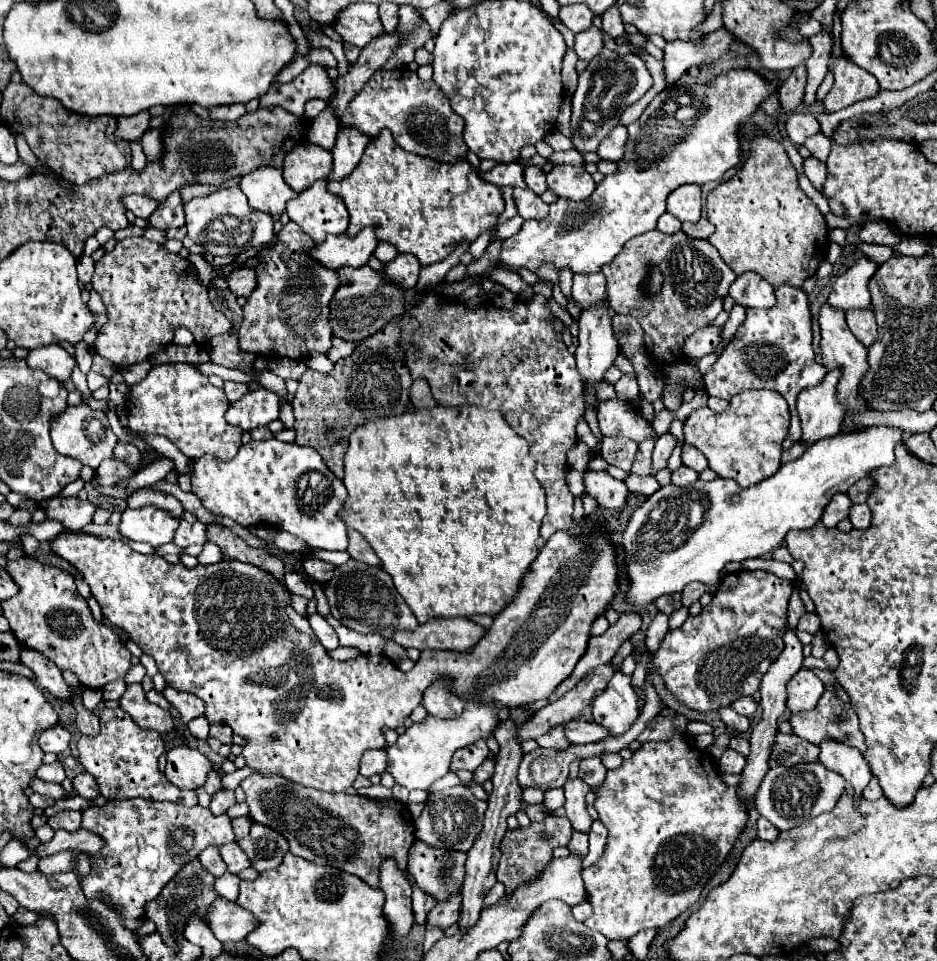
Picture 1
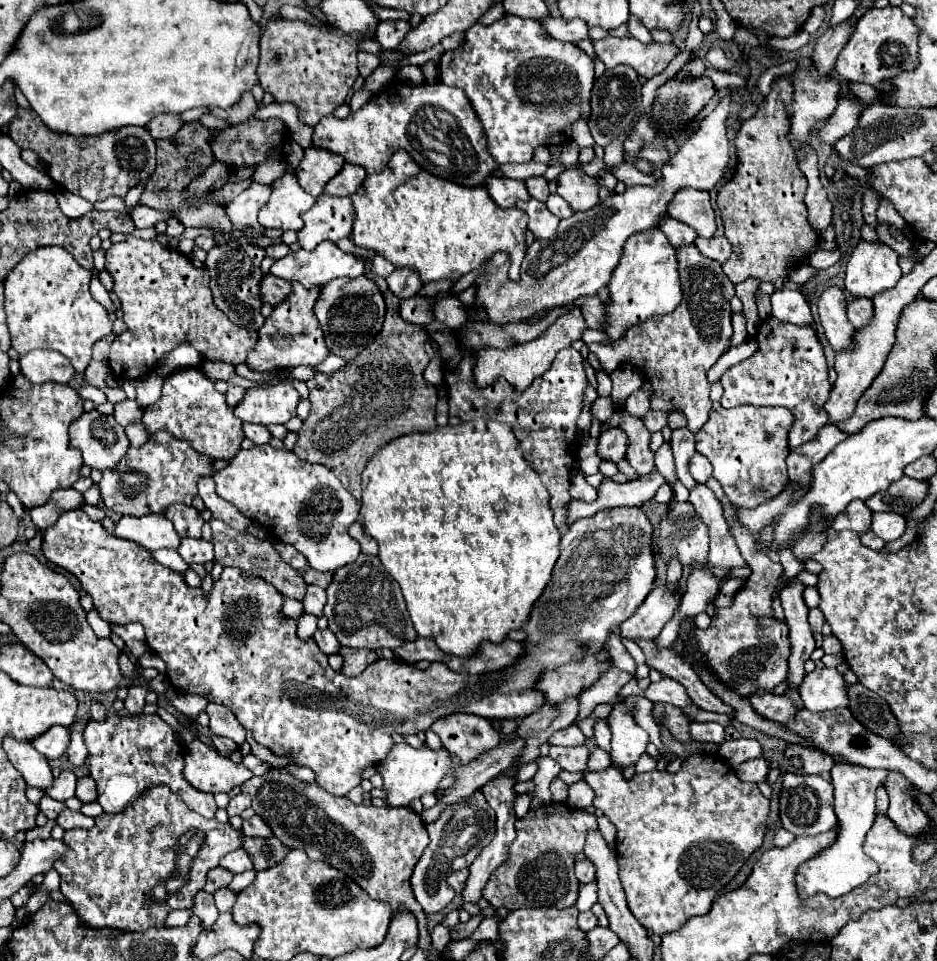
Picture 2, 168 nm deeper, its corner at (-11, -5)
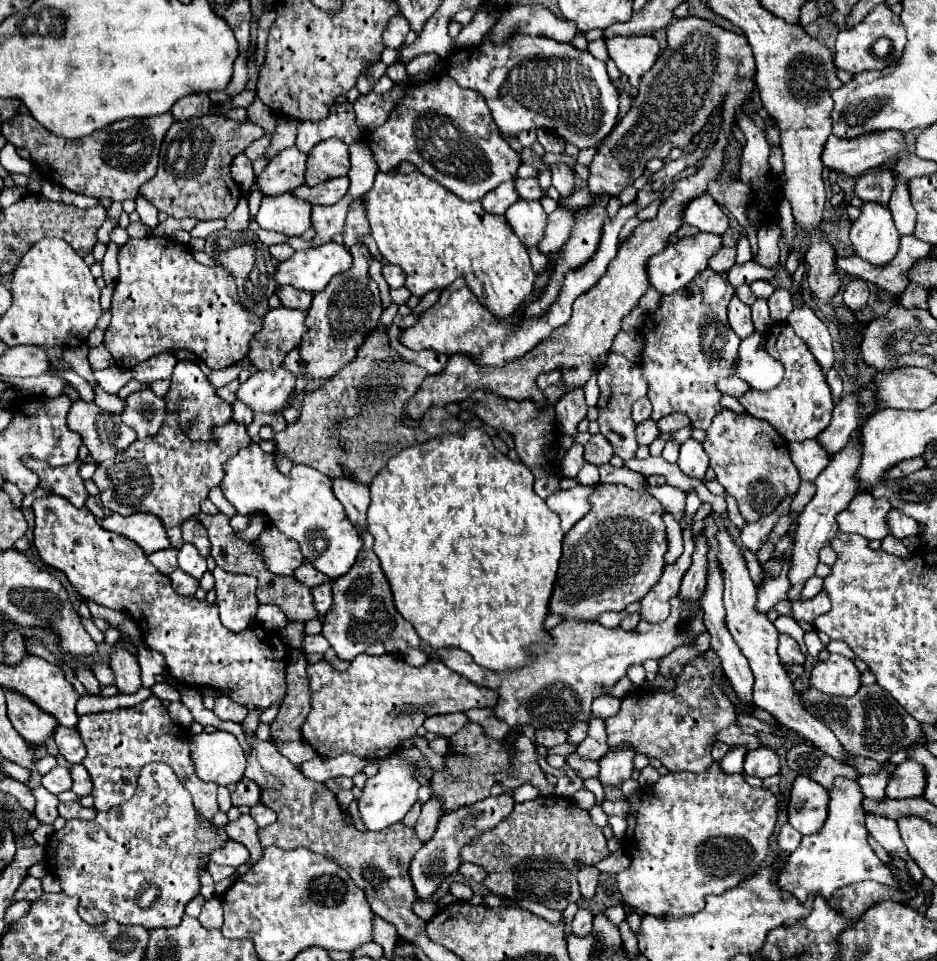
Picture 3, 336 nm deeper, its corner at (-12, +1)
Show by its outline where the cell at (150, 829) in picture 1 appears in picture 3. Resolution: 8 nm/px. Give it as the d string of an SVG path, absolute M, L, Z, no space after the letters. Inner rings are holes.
M150 762L148 766L144 766L140 770L140 776L138 776L138 786L136 786L136 794L112 808L112 810L106 810L106 812L98 812L94 820L90 822L84 822L84 820L68 820L66 826L62 830L56 830L46 846L46 862L50 864L52 872L58 876L60 880L60 886L62 886L62 892L68 894L68 896L78 896L80 898L80 904L78 904L78 914L82 920L86 920L88 924L104 924L108 920L116 920L118 924L136 924L136 926L144 926L144 928L170 928L170 926L178 926L182 916L184 916L184 908L186 904L200 892L200 882L198 882L198 872L200 868L210 860L210 852L224 846L224 842L228 840L226 832L224 830L216 830L212 828L210 822L202 822L198 820L198 814L192 806L192 796L190 792L180 784L180 780L176 778L174 770L168 766L168 764L162 764L162 762Z

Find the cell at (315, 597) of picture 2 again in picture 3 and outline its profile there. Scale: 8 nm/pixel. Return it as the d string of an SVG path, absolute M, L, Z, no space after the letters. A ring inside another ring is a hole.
M326 582L322 586L316 586L316 590L312 590L314 594L314 606L318 610L320 616L324 616L328 612L328 608L332 606L332 584Z

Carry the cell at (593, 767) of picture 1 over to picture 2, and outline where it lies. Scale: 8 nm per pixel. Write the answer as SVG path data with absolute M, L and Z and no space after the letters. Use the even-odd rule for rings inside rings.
M595 748L595 750L589 754L587 770L589 770L589 772L599 772L599 770L603 770L603 768L607 768L607 766L611 766L609 754L607 754L605 750L601 750L601 748Z

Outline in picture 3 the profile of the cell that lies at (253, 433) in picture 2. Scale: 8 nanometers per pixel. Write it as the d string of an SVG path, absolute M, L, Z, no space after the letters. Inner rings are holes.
M236 400L234 404L232 404L232 416L234 416L234 420L236 422L240 422L240 424L244 424L244 426L248 426L250 422L252 422L252 410L248 410L240 400Z

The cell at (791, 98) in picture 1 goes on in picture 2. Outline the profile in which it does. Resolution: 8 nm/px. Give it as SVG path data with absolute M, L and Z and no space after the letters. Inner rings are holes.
M841 22L837 26L831 26L829 30L825 30L817 38L811 62L813 62L815 68L819 68L819 72L823 72L823 76L827 76L829 70L833 68L839 52L847 44L851 32L853 32L853 24L851 22Z

